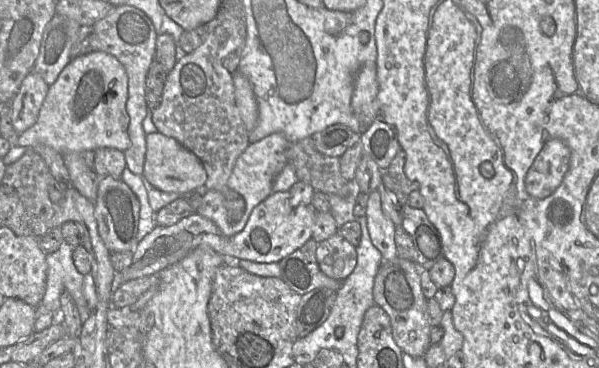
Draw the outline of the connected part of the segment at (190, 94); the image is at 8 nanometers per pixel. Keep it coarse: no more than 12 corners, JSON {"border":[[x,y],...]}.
{"border":[[225,21],[168,72],[158,132],[194,153],[231,223],[246,204],[228,182],[250,142],[222,60]]}

